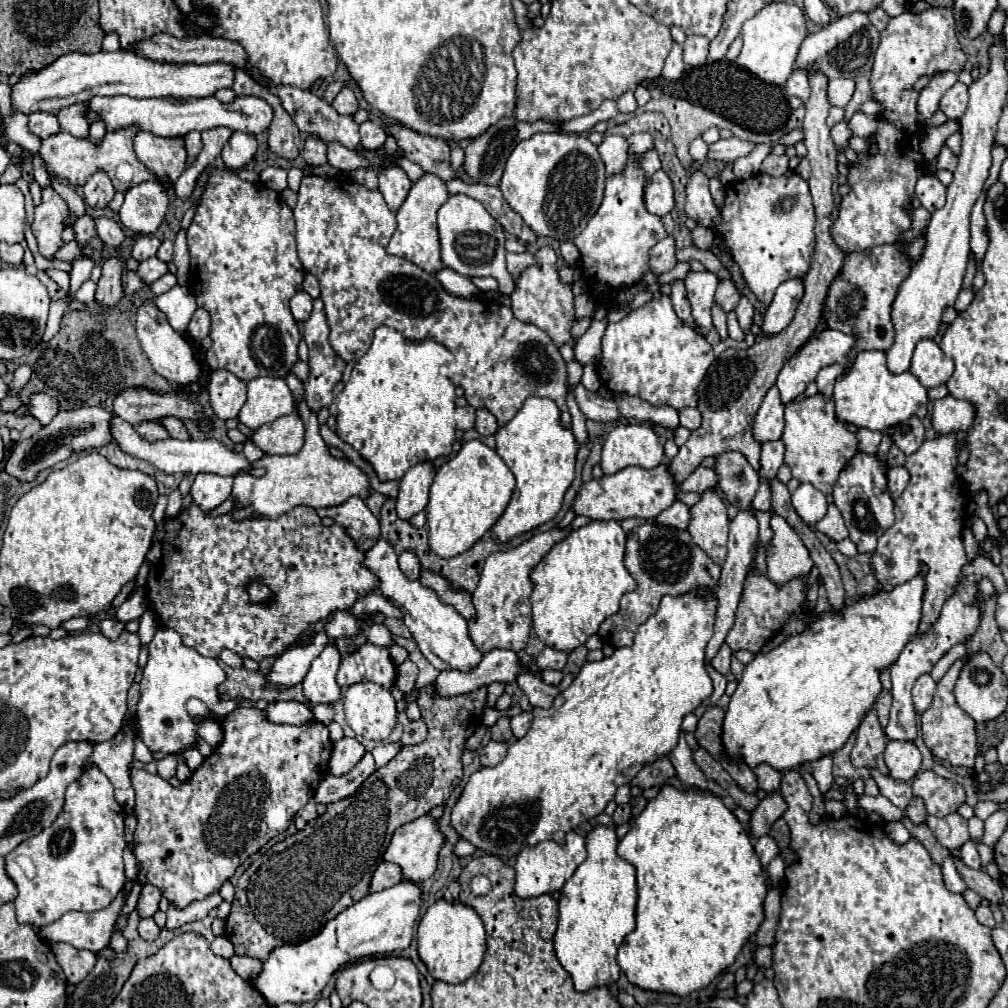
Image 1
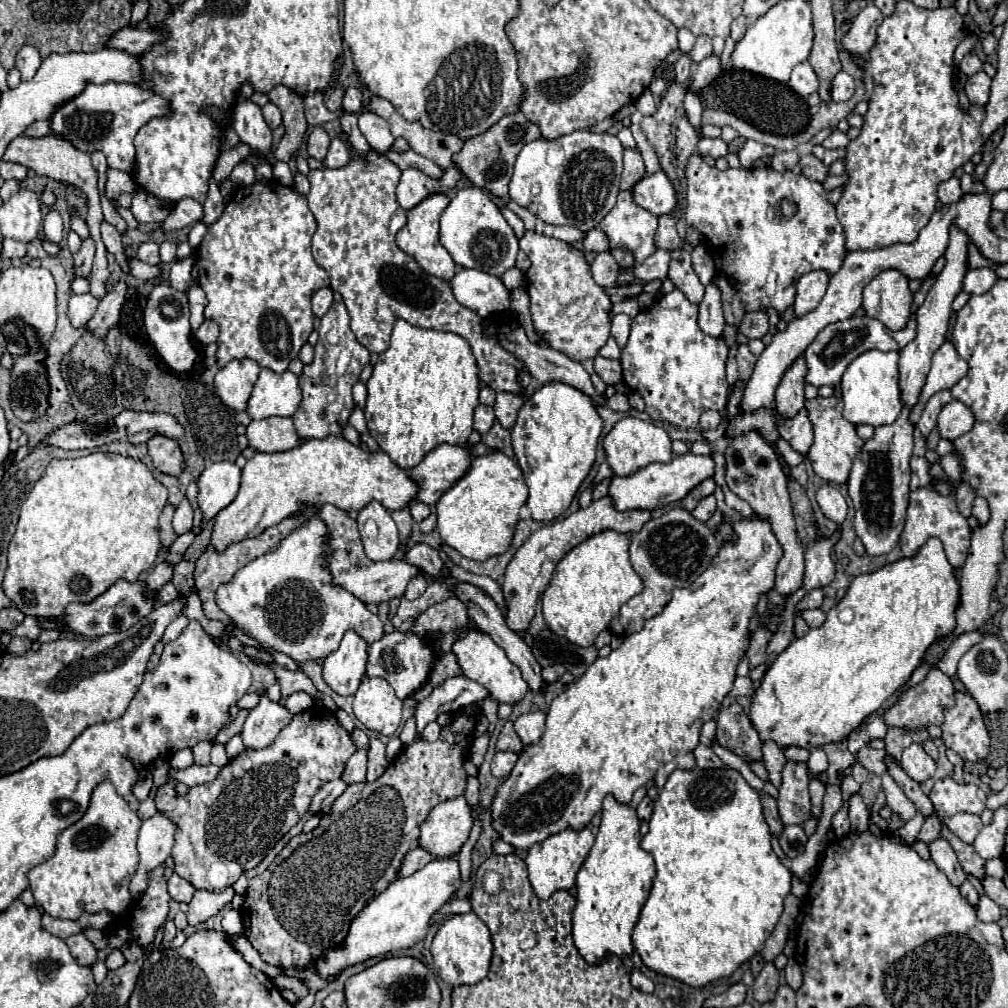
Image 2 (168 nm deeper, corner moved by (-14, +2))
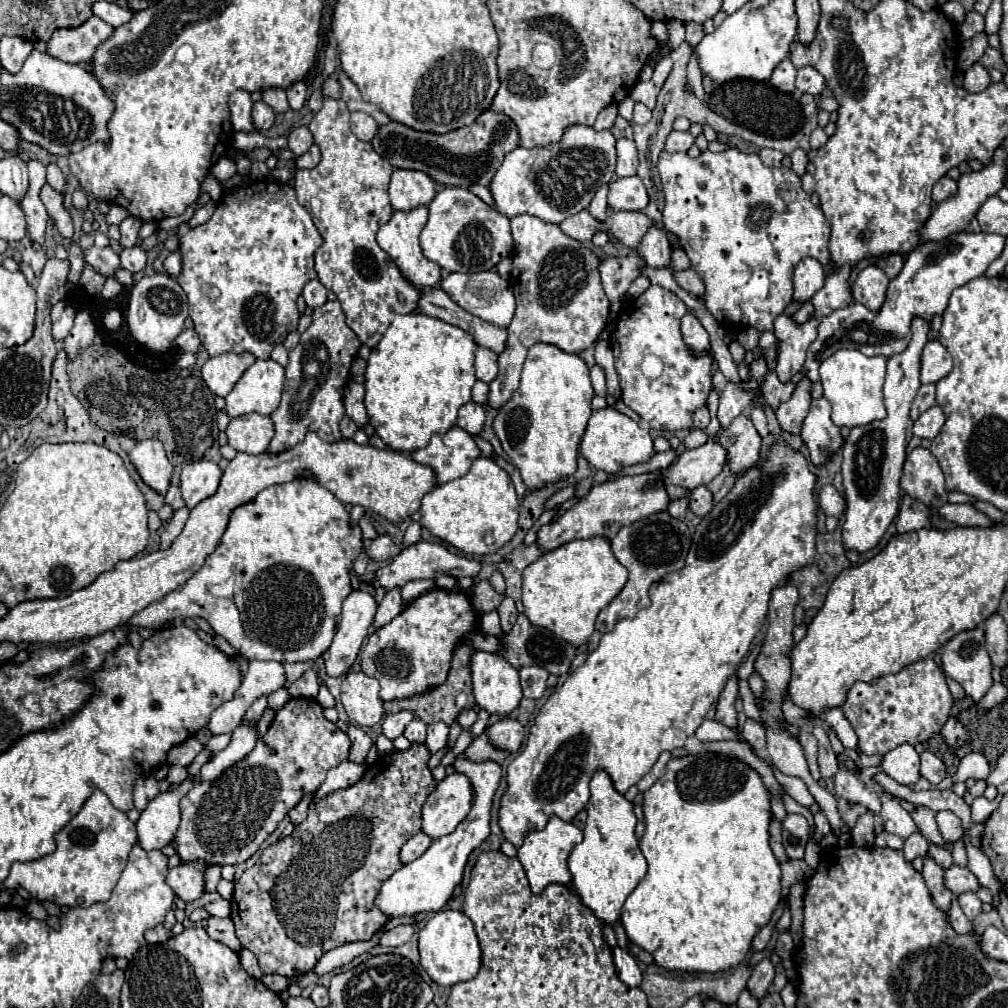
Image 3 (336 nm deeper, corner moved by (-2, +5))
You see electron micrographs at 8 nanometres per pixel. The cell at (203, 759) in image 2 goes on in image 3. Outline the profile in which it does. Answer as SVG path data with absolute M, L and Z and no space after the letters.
M168 766L168 776L166 776L166 780L168 780L170 784L180 784L180 782L184 782L186 778L188 778L188 772L186 772L184 766Z

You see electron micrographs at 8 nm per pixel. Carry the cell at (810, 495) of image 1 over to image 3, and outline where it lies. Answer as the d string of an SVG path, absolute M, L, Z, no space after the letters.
M832 484L820 488L820 492L818 492L818 504L820 504L820 508L822 508L822 512L824 512L826 516L836 516L836 518L838 518L838 516L844 512L844 508L846 508L844 496L840 496L840 492L838 492Z

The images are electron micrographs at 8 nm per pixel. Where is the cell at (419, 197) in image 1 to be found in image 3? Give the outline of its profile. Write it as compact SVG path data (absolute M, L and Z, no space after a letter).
M420 206L420 208L410 210L410 212L394 212L392 218L386 224L382 224L378 230L380 248L392 258L392 262L402 272L402 276L418 290L432 288L440 282L440 266L426 260L422 254L422 248L418 244L418 238L420 238L420 232L422 232L426 220L428 220L428 208Z

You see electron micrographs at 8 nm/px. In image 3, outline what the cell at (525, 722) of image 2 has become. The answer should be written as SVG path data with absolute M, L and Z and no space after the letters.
M502 718L490 724L486 730L490 744L504 752L516 752L524 742L524 726L514 718Z

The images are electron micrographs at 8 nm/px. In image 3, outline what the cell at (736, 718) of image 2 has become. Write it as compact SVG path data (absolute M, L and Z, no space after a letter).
M732 676L724 686L718 698L718 708L716 708L716 720L728 728L736 726L736 710L734 710L736 698L738 698L738 678Z

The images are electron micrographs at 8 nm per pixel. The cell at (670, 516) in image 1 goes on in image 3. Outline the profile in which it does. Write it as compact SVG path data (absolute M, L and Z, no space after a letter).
M698 486L696 490L692 490L690 510L700 518L712 510L712 492L706 486Z

